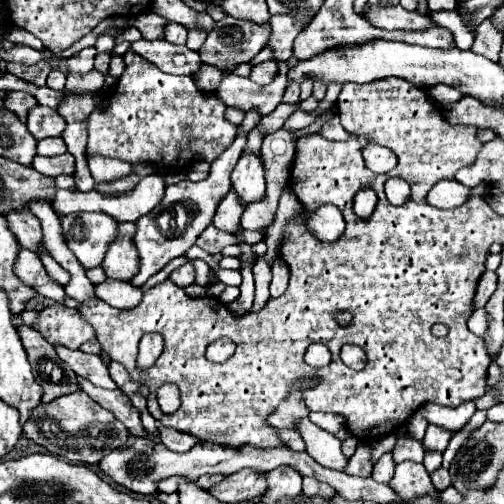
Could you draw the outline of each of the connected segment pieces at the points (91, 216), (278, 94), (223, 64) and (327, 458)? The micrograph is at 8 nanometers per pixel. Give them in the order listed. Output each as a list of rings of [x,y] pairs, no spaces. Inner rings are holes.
[[[70,213],[62,217],[62,233],[68,249],[76,255],[84,269],[98,267],[100,255],[116,239],[118,223],[104,213]]]
[[[278,63],[278,77],[270,85],[256,85],[248,77],[240,77],[234,73],[224,75],[218,93],[220,99],[224,99],[226,105],[238,107],[238,109],[258,109],[262,115],[268,115],[276,109],[276,105],[282,101],[286,85],[288,85],[288,66]]]
[[[224,15],[208,33],[200,47],[200,59],[218,69],[232,69],[238,63],[248,63],[268,43],[270,23],[252,23]]]
[[[302,419],[298,423],[298,431],[306,441],[308,455],[322,467],[344,469],[348,465],[348,457],[342,453],[342,441],[336,435],[320,429],[310,419]]]

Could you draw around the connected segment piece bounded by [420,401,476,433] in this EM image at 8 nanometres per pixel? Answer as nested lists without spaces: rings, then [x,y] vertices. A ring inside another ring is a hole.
[[[468,401],[468,403],[462,403],[460,407],[440,407],[440,405],[428,403],[428,405],[422,407],[420,413],[428,419],[428,423],[434,423],[442,429],[448,429],[448,431],[456,433],[470,421],[474,411],[476,411],[474,403]]]

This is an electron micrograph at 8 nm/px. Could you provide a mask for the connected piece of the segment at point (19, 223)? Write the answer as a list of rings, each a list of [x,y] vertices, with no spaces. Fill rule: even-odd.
[[[26,207],[12,209],[8,211],[6,221],[10,231],[24,249],[38,251],[38,245],[42,243],[42,229],[40,229],[40,221],[30,213],[30,209]]]

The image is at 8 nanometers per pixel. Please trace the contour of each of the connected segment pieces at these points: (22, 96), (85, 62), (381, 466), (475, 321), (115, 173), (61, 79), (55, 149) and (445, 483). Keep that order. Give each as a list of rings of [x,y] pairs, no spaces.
[[[6,91],[2,101],[4,101],[4,107],[10,109],[10,111],[14,111],[22,121],[26,121],[28,111],[36,103],[36,99],[32,95],[28,95],[28,93],[14,93],[14,91]]]
[[[86,47],[82,49],[78,55],[68,59],[68,69],[72,73],[86,73],[94,69],[94,57],[96,57],[96,49],[94,47]]]
[[[391,452],[385,453],[374,465],[371,477],[379,483],[388,484],[394,475],[395,466]]]
[[[480,307],[480,309],[476,309],[470,315],[468,327],[470,327],[472,333],[486,333],[486,329],[488,329],[488,313],[486,313],[486,307]]]
[[[88,157],[88,165],[96,183],[112,183],[124,179],[132,171],[132,163],[110,157]]]
[[[52,71],[52,73],[48,75],[46,85],[48,85],[50,89],[54,89],[54,91],[64,91],[64,85],[66,85],[66,75],[64,75],[62,71]]]
[[[48,137],[48,139],[40,139],[36,143],[36,151],[38,151],[38,155],[52,157],[52,155],[64,153],[66,151],[66,145],[64,145],[64,139],[62,137]]]
[[[438,469],[430,477],[432,477],[432,481],[438,481],[438,491],[444,491],[444,489],[448,489],[452,485],[450,483],[450,473],[446,469]]]

